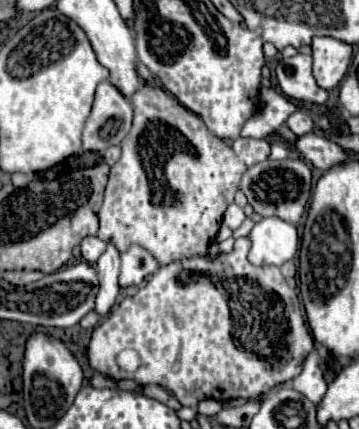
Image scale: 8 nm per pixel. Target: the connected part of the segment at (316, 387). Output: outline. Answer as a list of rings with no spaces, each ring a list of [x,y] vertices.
[[[313,351],[313,353],[307,357],[301,375],[291,381],[291,387],[297,389],[299,393],[303,393],[303,395],[305,395],[309,401],[313,401],[315,405],[321,403],[321,399],[323,399],[323,395],[325,395],[325,391],[327,391],[327,383],[325,383],[325,379],[323,379],[321,369],[319,369],[319,359],[321,359],[319,353]]]

